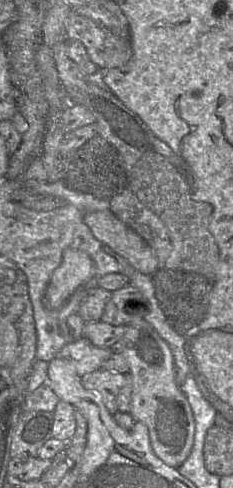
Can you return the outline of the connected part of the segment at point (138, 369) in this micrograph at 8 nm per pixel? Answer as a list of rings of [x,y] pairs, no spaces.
[[[144,318],[134,320],[127,325],[124,336],[112,347],[128,363],[129,376],[132,382],[132,395],[129,414],[135,422],[142,422],[148,428],[152,449],[155,455],[166,465],[178,467],[190,455],[195,435],[195,419],[191,406],[176,381],[176,371],[172,351],[154,327]]]

